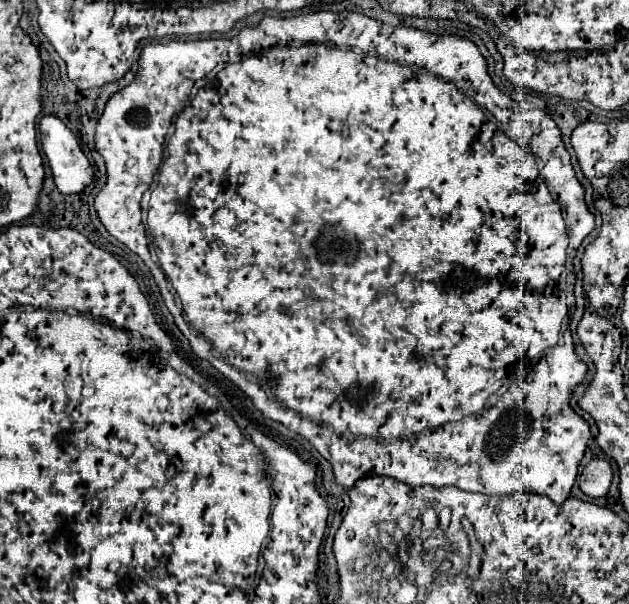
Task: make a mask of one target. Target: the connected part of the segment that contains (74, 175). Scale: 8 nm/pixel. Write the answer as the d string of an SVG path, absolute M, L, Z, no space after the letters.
M44 115L40 119L40 141L42 141L42 151L46 153L46 157L50 161L50 169L54 173L54 181L56 181L56 187L60 189L60 193L64 193L64 195L80 193L92 183L94 171L90 167L90 161L82 153L72 131L56 115Z

